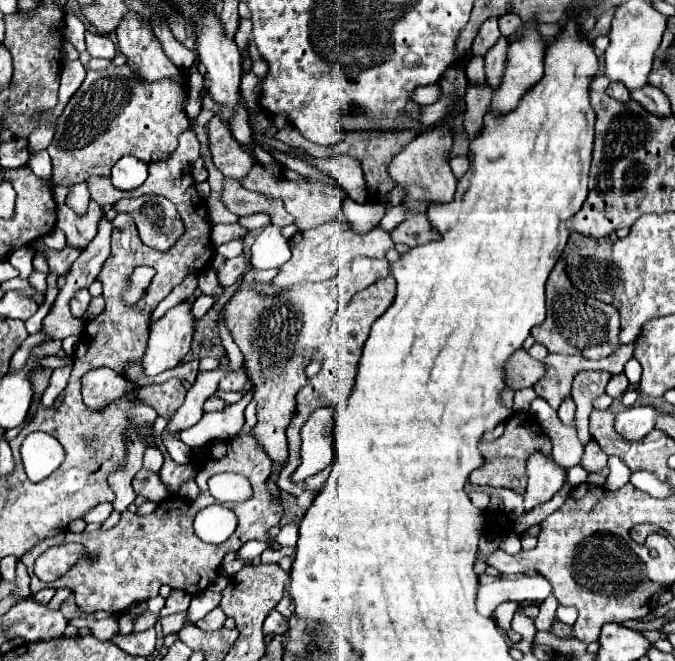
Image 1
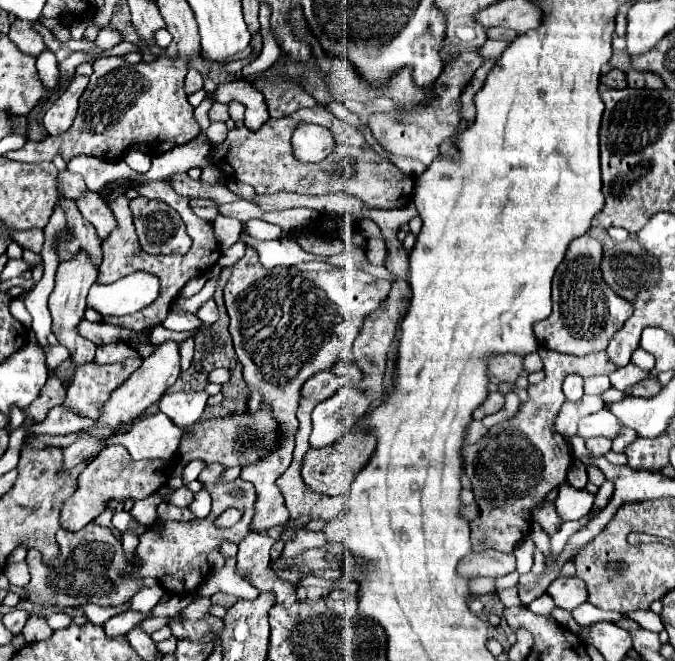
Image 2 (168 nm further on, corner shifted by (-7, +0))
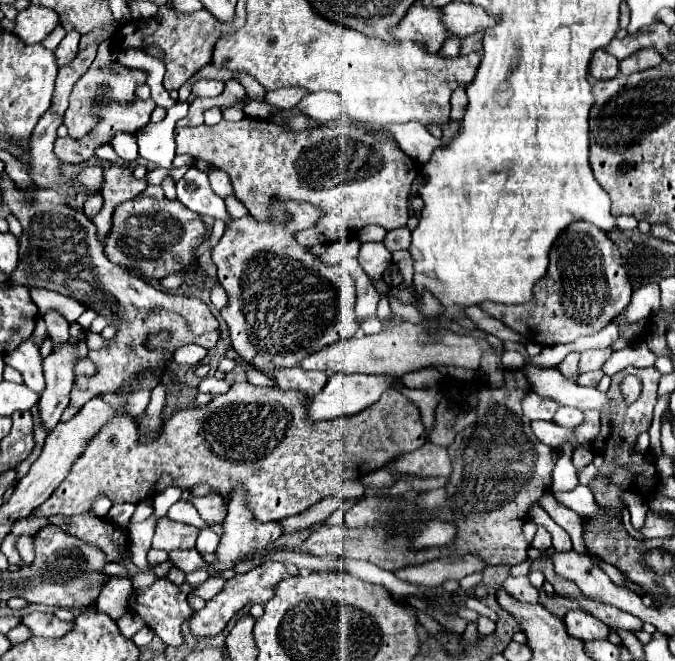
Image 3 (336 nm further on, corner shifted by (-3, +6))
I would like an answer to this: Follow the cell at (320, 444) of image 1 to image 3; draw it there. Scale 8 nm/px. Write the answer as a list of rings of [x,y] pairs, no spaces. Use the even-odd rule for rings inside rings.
[[[334,374],[328,378],[326,386],[320,390],[320,394],[314,398],[312,408],[310,408],[310,420],[320,422],[320,420],[330,420],[338,416],[352,416],[356,412],[362,412],[364,408],[372,406],[374,402],[380,400],[384,390],[390,390],[398,384],[398,378],[392,376],[370,376],[370,374]]]

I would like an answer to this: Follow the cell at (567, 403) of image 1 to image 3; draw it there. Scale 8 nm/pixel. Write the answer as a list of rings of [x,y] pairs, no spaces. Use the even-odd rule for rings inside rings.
[[[570,352],[564,362],[558,366],[558,370],[564,374],[564,376],[572,376],[576,370],[578,370],[578,360],[580,360],[580,354],[578,352]]]

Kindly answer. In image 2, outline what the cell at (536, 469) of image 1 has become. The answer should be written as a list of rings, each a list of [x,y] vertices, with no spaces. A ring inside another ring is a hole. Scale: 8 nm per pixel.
[[[548,500],[536,504],[536,508],[532,510],[532,520],[538,522],[548,534],[554,534],[558,530],[558,526],[562,524],[562,520],[556,514],[554,502],[548,502]]]

